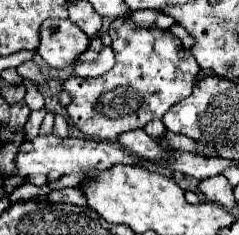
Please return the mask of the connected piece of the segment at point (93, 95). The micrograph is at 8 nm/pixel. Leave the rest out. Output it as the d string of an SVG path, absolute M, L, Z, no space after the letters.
M118 17L110 23L108 29L110 37L112 37L112 47L116 53L116 65L100 75L100 77L68 77L62 83L62 89L70 93L72 103L66 107L72 123L90 139L98 139L98 141L116 141L116 137L120 133L126 131L134 131L134 129L142 129L148 121L152 119L162 119L166 115L166 111L176 105L178 101L186 99L192 93L192 87L198 81L198 73L200 73L200 65L196 63L196 59L182 47L180 39L174 37L170 31L158 29L158 27L136 27L130 23L130 19Z

